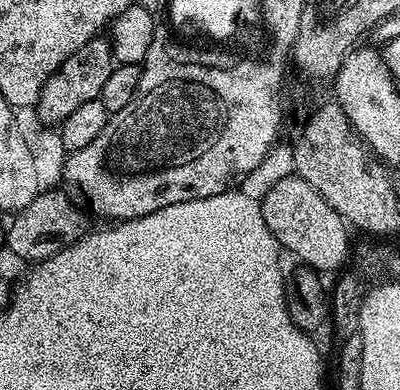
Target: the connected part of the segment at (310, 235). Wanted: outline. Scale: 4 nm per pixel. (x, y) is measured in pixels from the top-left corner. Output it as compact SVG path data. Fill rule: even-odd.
M297 174L282 176L263 196L260 196L264 223L276 238L279 249L291 252L305 267L319 274L334 272L350 252L348 225L328 202L304 178Z

